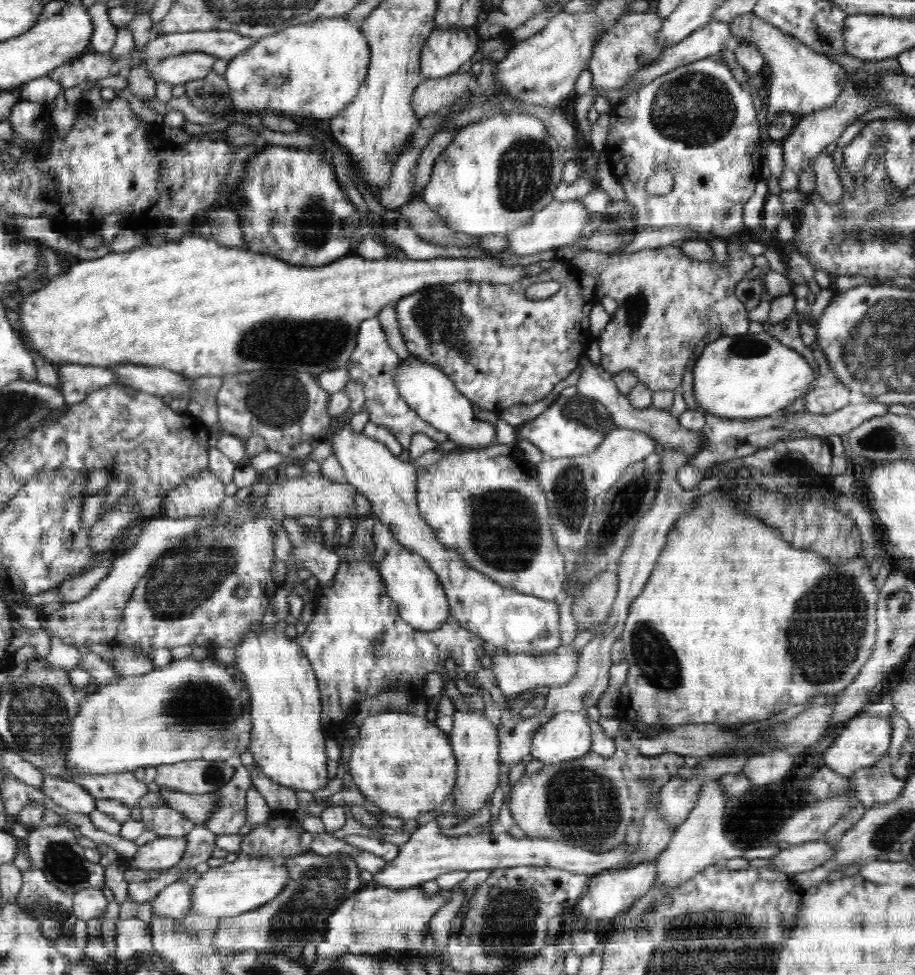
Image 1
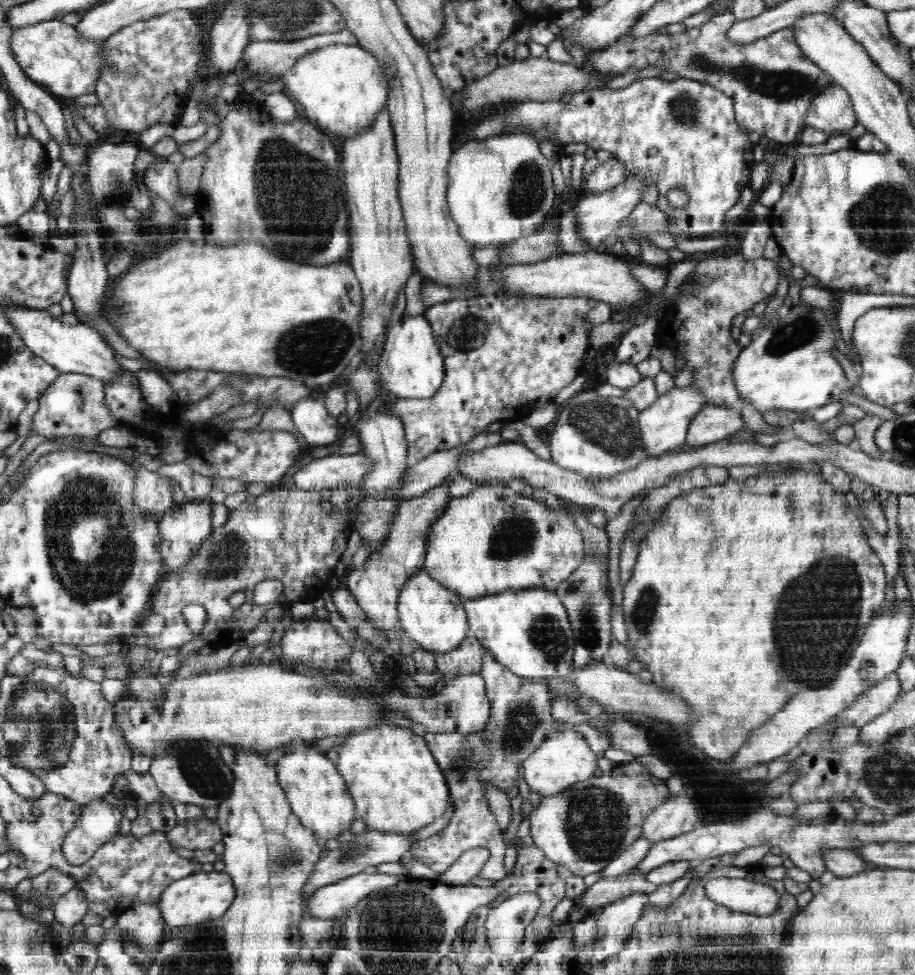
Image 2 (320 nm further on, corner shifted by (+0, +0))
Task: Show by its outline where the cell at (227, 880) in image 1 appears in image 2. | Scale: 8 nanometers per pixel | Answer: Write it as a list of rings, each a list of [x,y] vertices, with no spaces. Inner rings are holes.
[[[200,871],[174,881],[166,887],[157,905],[160,907],[162,920],[165,926],[186,926],[186,924],[198,924],[204,920],[212,920],[222,916],[232,904],[236,896],[231,876],[225,871]]]

